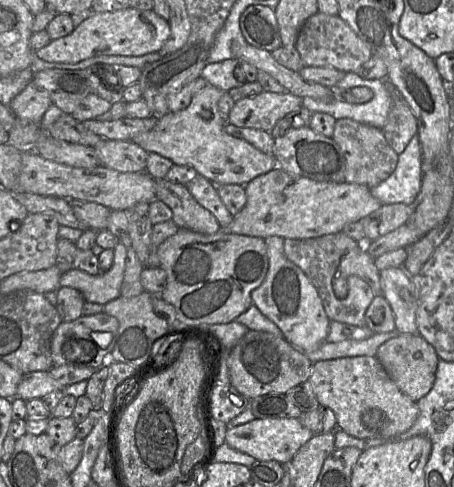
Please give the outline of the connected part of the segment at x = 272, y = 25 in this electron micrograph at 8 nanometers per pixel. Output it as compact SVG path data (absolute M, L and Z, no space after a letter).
M259 4L248 6L241 14L239 26L247 43L269 52L282 47L274 10Z

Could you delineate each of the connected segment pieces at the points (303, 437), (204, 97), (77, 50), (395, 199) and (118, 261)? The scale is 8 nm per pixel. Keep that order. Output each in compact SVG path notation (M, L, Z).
M263 418L228 429L225 442L231 448L250 455L255 460L284 464L291 461L298 450L314 435L296 418Z
M208 84L193 95L186 109L167 113L158 119L153 129L136 135L132 142L148 153L157 153L176 165L193 167L199 175L215 185L245 186L255 177L278 167L274 156L263 153L247 141L231 136L224 130L225 122L218 108L222 93L224 91Z
M128 7L114 12L88 13L85 20L64 37L51 40L48 45L35 51L36 55L47 62L75 64L99 56L142 56L161 49L170 36L168 20L157 15L153 10L145 11Z
M415 134L405 150L398 155L394 172L371 189L371 194L382 204L404 203L413 206L422 185L421 145Z
M123 243L114 247L114 261L111 268L98 275L88 274L80 269L71 268L62 273L61 287L77 289L84 299L91 303L107 304L121 295L127 250Z

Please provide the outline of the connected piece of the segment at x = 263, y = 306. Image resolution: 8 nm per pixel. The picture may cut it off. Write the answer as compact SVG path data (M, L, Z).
M269 236L265 242L269 268L264 282L252 291L252 302L278 326L291 345L302 352L314 351L326 341L330 326L317 289L307 275L285 256L284 238Z

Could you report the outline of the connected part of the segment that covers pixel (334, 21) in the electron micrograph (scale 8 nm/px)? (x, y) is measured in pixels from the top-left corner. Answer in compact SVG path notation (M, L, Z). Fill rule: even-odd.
M322 12L315 13L304 22L298 33L295 48L306 67L329 67L346 73L357 72L372 56L368 45L344 20L338 15Z

